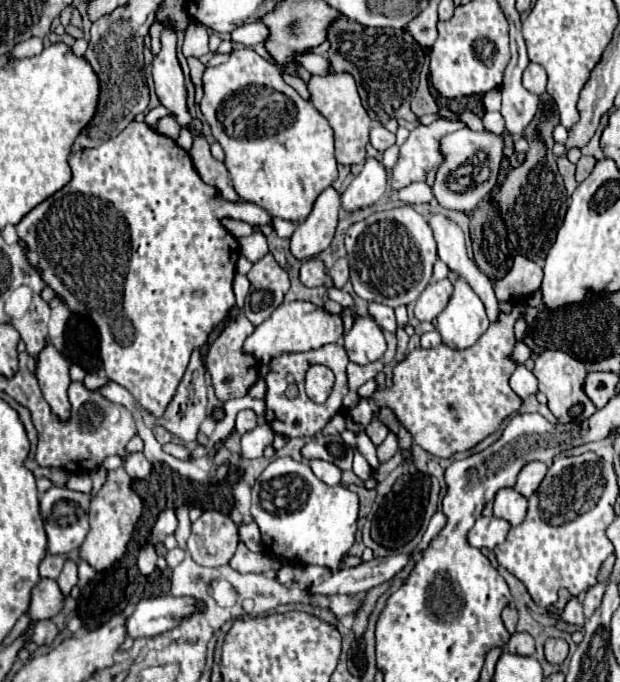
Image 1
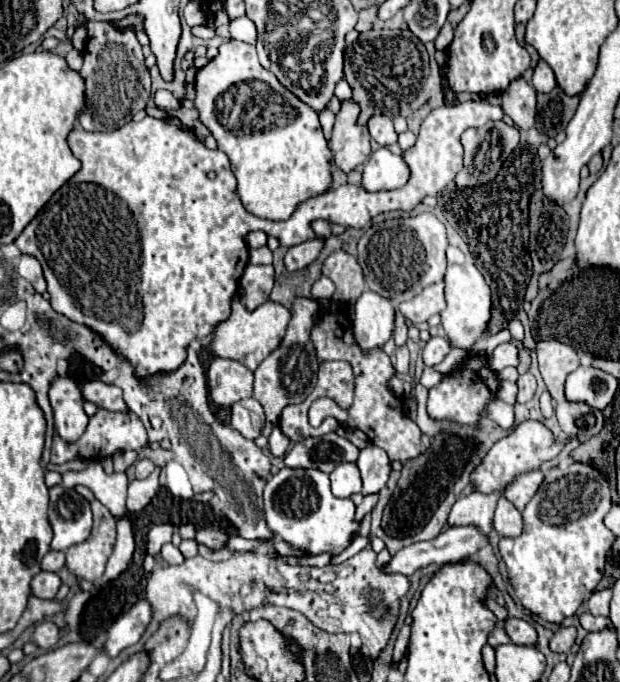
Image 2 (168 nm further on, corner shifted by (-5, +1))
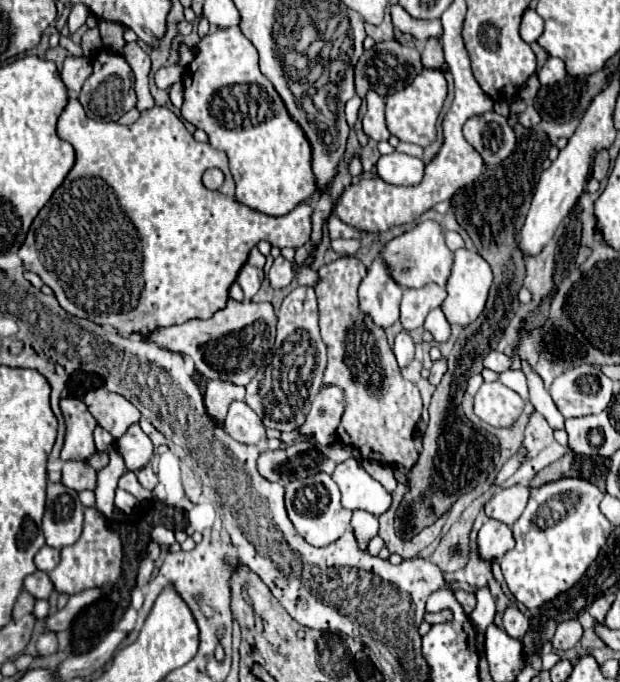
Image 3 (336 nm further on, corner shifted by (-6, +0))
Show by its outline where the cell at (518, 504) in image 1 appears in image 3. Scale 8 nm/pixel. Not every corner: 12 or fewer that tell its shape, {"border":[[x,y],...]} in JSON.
{"border":[[489,519],[479,531],[481,557],[501,559],[515,547],[509,525]]}

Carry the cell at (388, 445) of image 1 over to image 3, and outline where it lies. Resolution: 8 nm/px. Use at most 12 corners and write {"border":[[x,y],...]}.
{"border":[[353,255],[319,269],[323,385],[341,443],[411,469],[423,403],[357,307]]}

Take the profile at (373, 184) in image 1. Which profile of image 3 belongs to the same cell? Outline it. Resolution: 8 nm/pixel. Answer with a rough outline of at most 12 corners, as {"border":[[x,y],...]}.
{"border":[[405,153],[381,155],[377,175],[389,185],[417,185],[423,161]]}

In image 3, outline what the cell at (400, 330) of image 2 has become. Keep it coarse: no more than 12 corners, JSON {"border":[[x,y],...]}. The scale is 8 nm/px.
{"border":[[409,333],[395,337],[395,357],[399,367],[413,361],[415,343]]}

